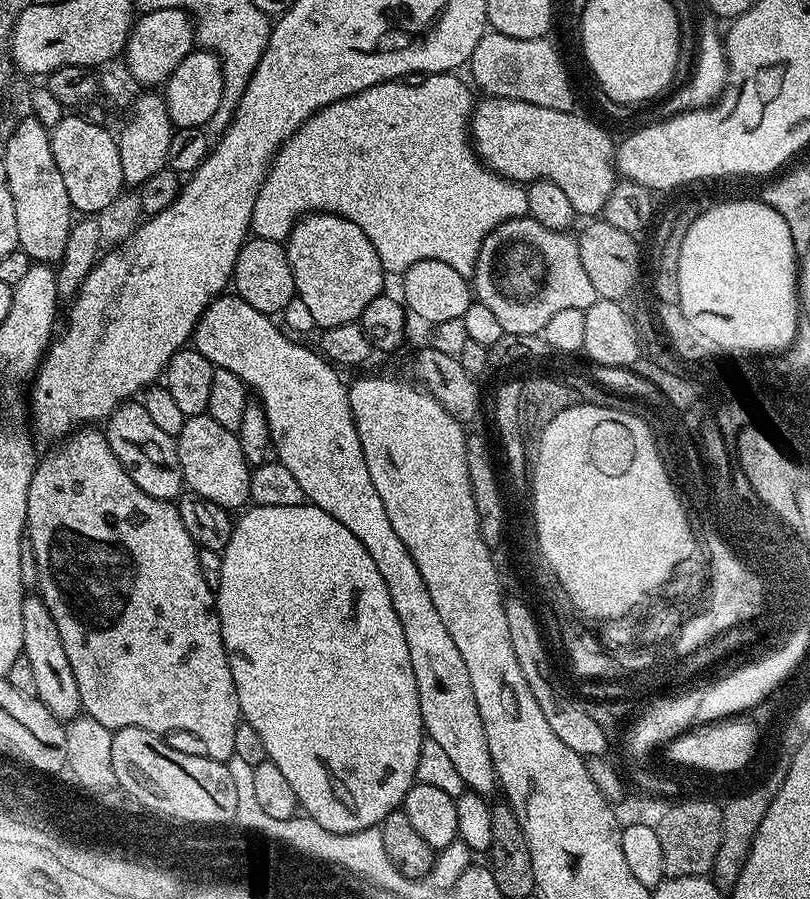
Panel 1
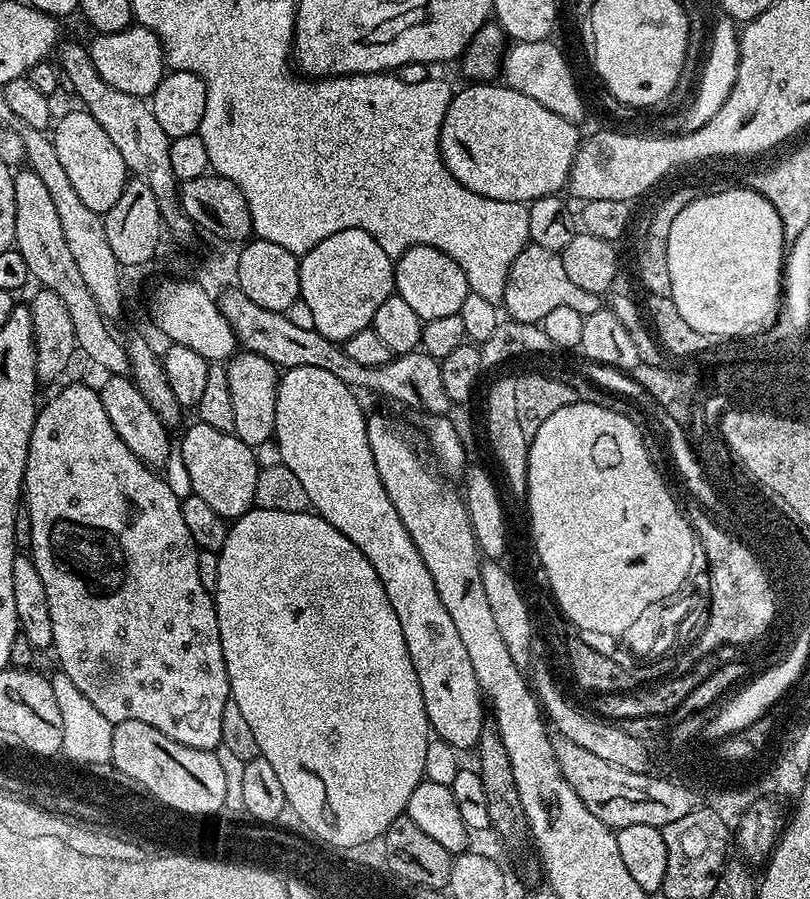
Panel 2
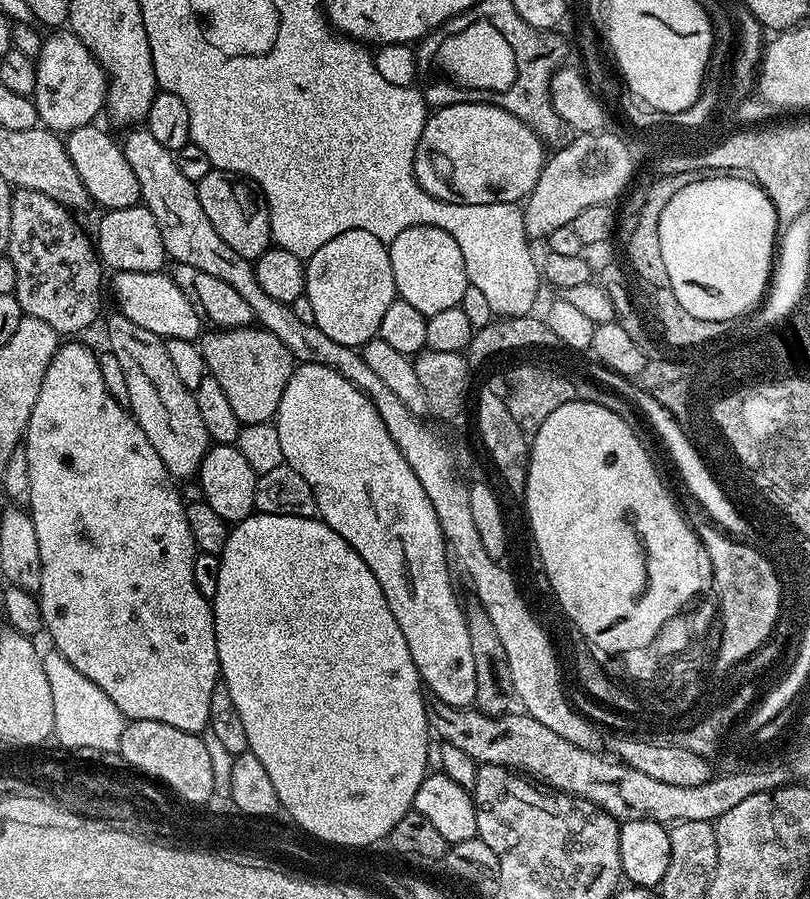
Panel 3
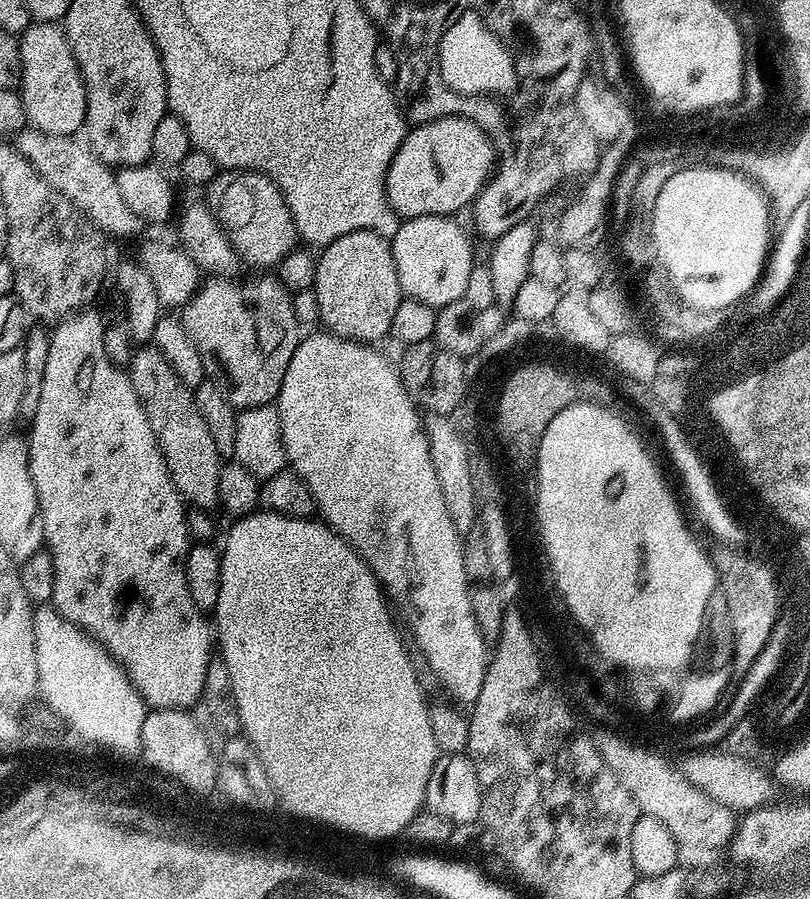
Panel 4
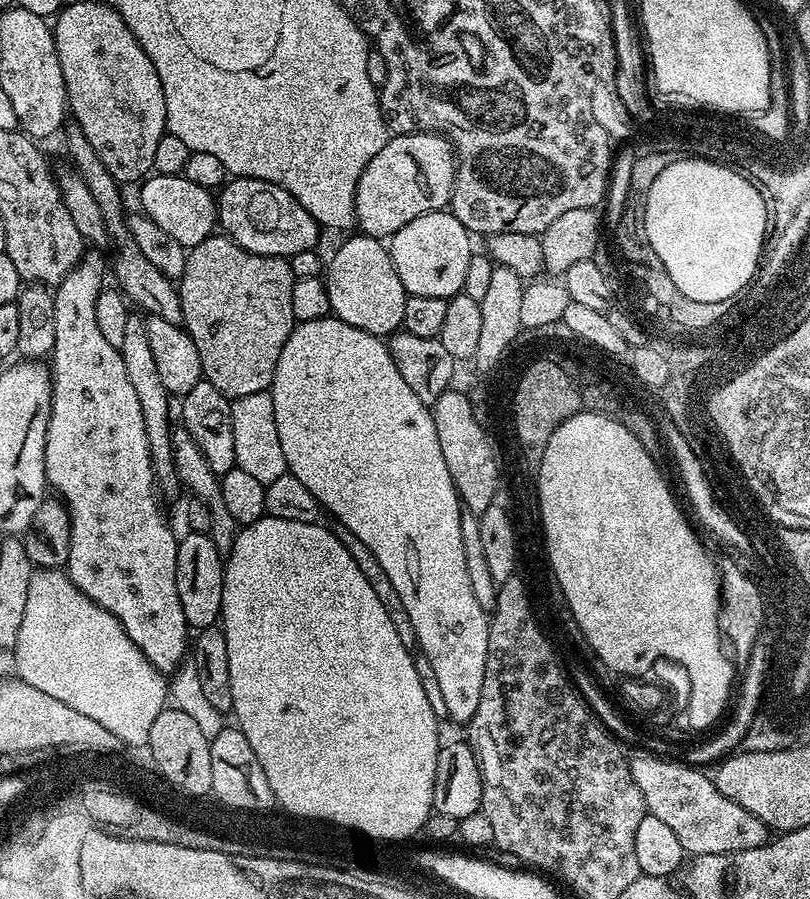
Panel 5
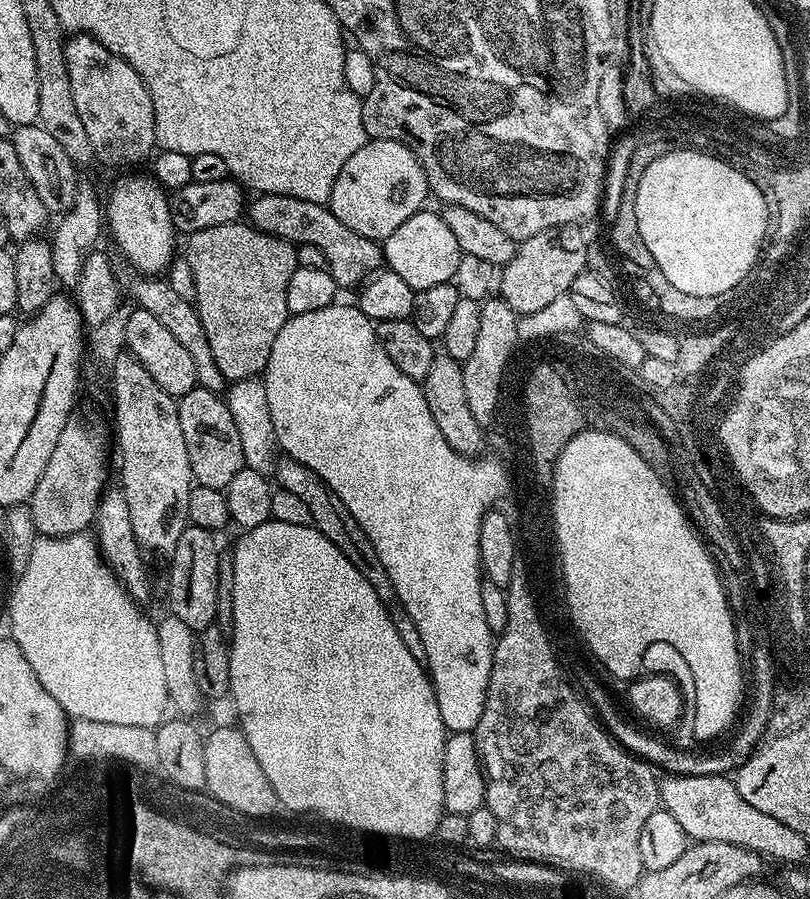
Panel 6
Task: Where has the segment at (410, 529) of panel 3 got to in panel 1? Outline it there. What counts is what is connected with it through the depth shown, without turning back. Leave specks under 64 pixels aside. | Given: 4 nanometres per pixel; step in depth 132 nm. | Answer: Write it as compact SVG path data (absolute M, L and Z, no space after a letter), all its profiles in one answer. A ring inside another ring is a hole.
M221 294L200 315L194 333L194 347L213 366L230 370L230 374L238 374L245 386L260 395L257 396L258 402L264 408L272 431L270 444L275 459L294 474L295 481L302 486L305 501L338 518L338 522L342 522L342 526L346 526L346 530L350 530L350 534L354 534L354 538L366 546L370 558L374 558L374 566L378 566L378 574L382 574L382 582L386 582L386 590L390 590L390 602L394 602L398 622L402 622L402 634L406 634L406 646L410 649L410 666L414 666L414 678L418 682L418 698L427 739L442 746L450 762L454 762L467 791L476 792L485 798L491 797L491 792L497 791L498 781L492 768L482 718L478 714L478 702L474 702L470 670L466 670L466 662L462 662L462 654L458 654L454 638L446 634L446 625L442 618L438 618L430 590L426 590L426 582L422 582L422 574L418 574L418 566L414 566L410 550L406 550L406 546L402 546L402 538L394 534L394 526L390 526L390 518L386 515L386 506L382 506L382 498L378 498L378 490L374 490L374 482L370 482L370 470L366 470L362 442L358 442L358 430L350 410L348 388L340 381L341 373L319 351L311 352L287 338L292 339L285 335L273 317L254 310L254 306L247 304L241 296Z

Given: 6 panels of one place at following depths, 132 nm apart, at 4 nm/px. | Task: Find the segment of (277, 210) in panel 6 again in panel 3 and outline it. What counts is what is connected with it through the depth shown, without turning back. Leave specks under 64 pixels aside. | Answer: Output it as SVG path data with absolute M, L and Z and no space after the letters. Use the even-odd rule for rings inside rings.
M219 170L208 172L195 185L198 202L202 202L202 210L206 210L206 218L210 218L210 226L218 230L222 242L242 258L255 262L272 244L272 223L259 191L251 183L229 178Z

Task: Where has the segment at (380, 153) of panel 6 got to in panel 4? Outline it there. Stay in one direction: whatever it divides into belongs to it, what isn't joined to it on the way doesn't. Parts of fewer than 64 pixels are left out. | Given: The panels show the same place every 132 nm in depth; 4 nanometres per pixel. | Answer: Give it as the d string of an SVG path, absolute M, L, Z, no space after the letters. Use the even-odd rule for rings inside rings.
M443 116L441 120L415 125L388 167L384 183L388 205L401 218L456 214L452 212L475 201L493 175L497 160L498 153L488 133L465 116Z

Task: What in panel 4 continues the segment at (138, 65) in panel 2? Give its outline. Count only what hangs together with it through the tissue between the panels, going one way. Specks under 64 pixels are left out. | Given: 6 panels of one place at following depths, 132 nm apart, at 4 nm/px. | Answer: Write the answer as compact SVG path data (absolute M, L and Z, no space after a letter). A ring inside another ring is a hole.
M32 22L19 37L22 54L22 78L18 89L24 99L24 109L28 123L35 131L49 132L55 136L70 136L79 133L84 127L86 114L86 90L78 62L72 53L64 29L56 22Z

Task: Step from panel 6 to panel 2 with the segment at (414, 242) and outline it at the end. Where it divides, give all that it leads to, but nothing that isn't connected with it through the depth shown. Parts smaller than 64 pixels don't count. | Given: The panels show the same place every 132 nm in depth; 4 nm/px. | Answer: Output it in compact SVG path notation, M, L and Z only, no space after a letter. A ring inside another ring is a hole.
M419 244L406 250L395 261L394 267L395 295L402 297L414 309L414 314L420 316L421 321L446 318L446 314L459 312L462 302L469 294L466 274L461 270L460 264L434 246Z

